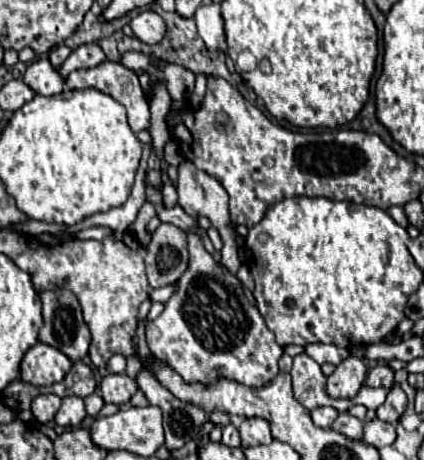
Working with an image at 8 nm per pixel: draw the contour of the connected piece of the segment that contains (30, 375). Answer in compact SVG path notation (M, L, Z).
M36 343L30 347L20 365L20 379L32 385L52 385L64 379L70 371L72 361L60 349L46 343Z

